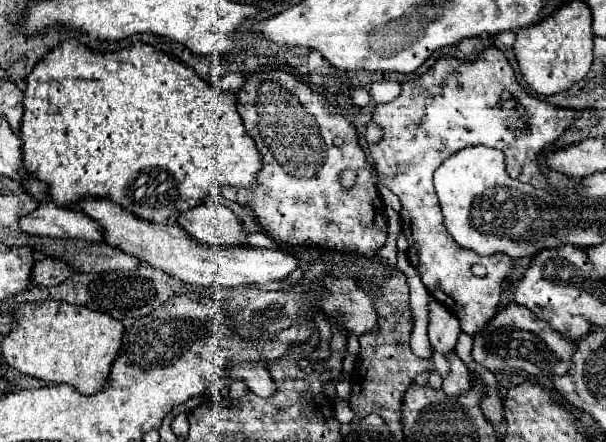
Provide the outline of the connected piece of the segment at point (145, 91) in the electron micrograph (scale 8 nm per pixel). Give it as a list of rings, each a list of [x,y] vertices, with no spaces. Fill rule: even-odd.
[[[66,39],[64,43],[60,43],[60,47],[52,49],[48,55],[44,55],[42,61],[36,63],[36,67],[32,69],[32,73],[26,79],[28,87],[24,91],[24,117],[22,117],[22,127],[20,127],[22,129],[22,159],[24,159],[24,169],[30,175],[34,175],[50,185],[52,201],[64,205],[64,203],[76,203],[76,199],[82,199],[88,195],[90,197],[108,197],[146,221],[174,225],[180,211],[194,207],[196,203],[200,203],[206,197],[208,187],[212,187],[212,185],[250,187],[252,185],[254,173],[262,165],[262,157],[256,149],[256,143],[246,133],[242,119],[236,111],[236,95],[230,91],[216,89],[214,85],[208,85],[194,73],[192,67],[188,67],[171,55],[169,55],[170,59],[168,55],[168,53],[156,51],[148,43],[132,43],[130,47],[114,51],[114,53],[98,53],[98,51],[82,45],[78,39]],[[140,175],[142,175],[142,183],[134,183]]]

